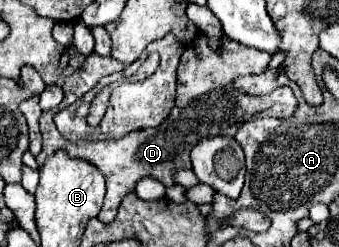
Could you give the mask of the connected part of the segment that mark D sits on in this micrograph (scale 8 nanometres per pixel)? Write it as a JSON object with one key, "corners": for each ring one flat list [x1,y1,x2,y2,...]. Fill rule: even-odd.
{"corners":[[201,37,195,45,187,47,183,57,181,57,179,71,177,71,175,107,171,109,171,115,165,119,165,123,157,131,155,129,133,131,119,141,109,139,109,141,97,141,97,143,89,143,89,141,69,143,57,133,57,127,53,123,53,115,71,105,73,101,81,99,81,95,85,95,89,89,93,89,95,83,103,75,117,73,117,71,125,69,119,61,113,61,111,57,101,57,97,53,91,53,85,59,83,69,77,69,73,75,65,77,65,81,63,81,65,99,55,109,45,111,39,119,41,135,43,135,43,149,37,155,37,165,43,167,45,159,51,157,53,153,57,153,59,149,63,149,69,157,85,159,91,165,95,165,101,171,101,175,105,177,105,183,107,183,105,203,103,203,103,211,99,213,99,219,101,219,101,223,111,223,117,215,121,199,127,193,135,191,137,181,141,181,143,177,153,177,153,179,161,181,165,187,169,187,169,185,173,185,171,169,191,169,189,153,191,153,193,145,197,143,197,139,201,139,201,135,211,133,211,135,233,137,237,133,237,129,241,127,241,123,255,117,255,115,257,117,287,119,295,113,297,101,295,101,293,91,289,87,277,87,275,91,271,91,267,95,253,95,255,101,253,101,251,95,243,95,237,89,233,89,233,77,261,73,261,71,265,71,269,61,271,61,269,53,257,51,253,47,245,47,245,45,241,45,241,43,237,43,229,37,223,37,221,51,215,53,215,51,209,49,207,39],[257,103,259,103,259,107,263,107,261,113,259,113]]}

